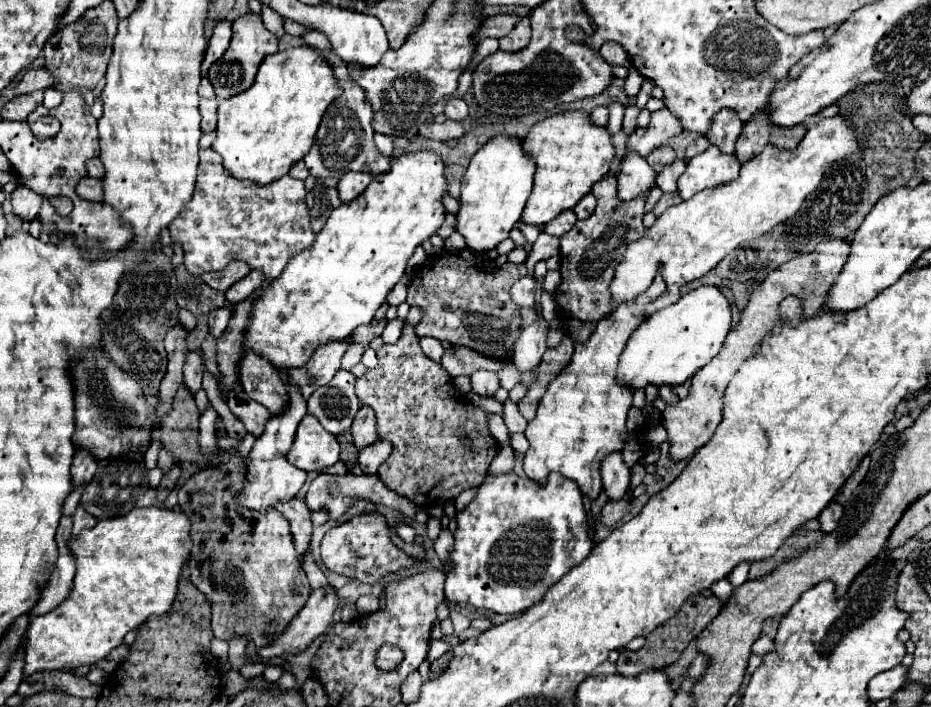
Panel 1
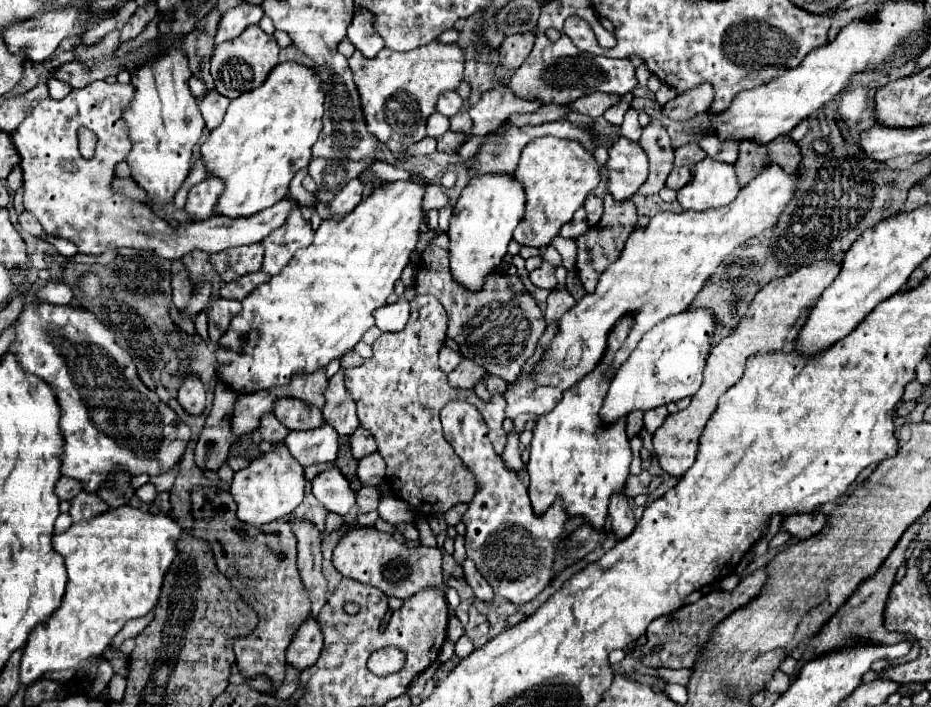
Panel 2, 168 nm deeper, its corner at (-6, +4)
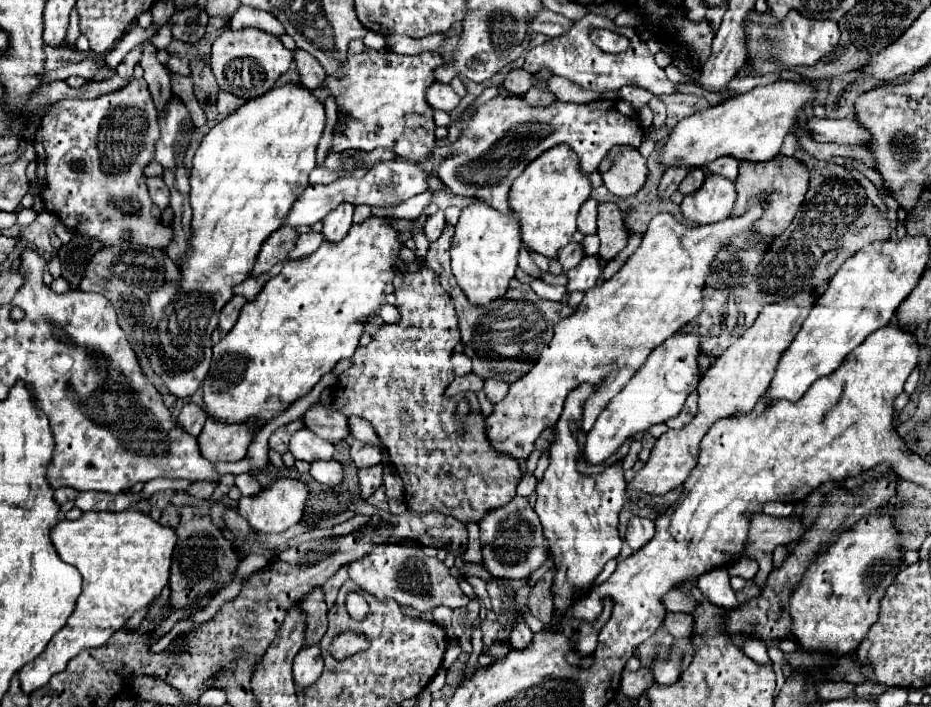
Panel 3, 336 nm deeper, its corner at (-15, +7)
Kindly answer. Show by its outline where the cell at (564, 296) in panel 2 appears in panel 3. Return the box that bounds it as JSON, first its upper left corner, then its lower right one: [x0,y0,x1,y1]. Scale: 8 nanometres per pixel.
[567,255,599,293]

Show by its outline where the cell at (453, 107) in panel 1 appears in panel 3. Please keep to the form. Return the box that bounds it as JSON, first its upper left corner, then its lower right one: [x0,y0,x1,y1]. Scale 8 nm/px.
[427,81,461,113]

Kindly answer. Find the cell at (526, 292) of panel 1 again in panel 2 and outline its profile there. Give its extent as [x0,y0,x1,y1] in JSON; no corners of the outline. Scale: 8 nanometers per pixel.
[530,260,558,290]

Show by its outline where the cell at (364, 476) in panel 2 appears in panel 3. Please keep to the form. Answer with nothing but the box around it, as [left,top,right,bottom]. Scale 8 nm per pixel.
[359,463,383,499]

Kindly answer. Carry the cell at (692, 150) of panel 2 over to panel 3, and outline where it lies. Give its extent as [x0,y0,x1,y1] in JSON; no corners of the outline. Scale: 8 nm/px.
[659,167,689,197]

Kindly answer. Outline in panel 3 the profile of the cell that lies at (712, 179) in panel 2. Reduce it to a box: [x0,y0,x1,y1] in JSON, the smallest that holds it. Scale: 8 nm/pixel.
[681,173,737,225]

